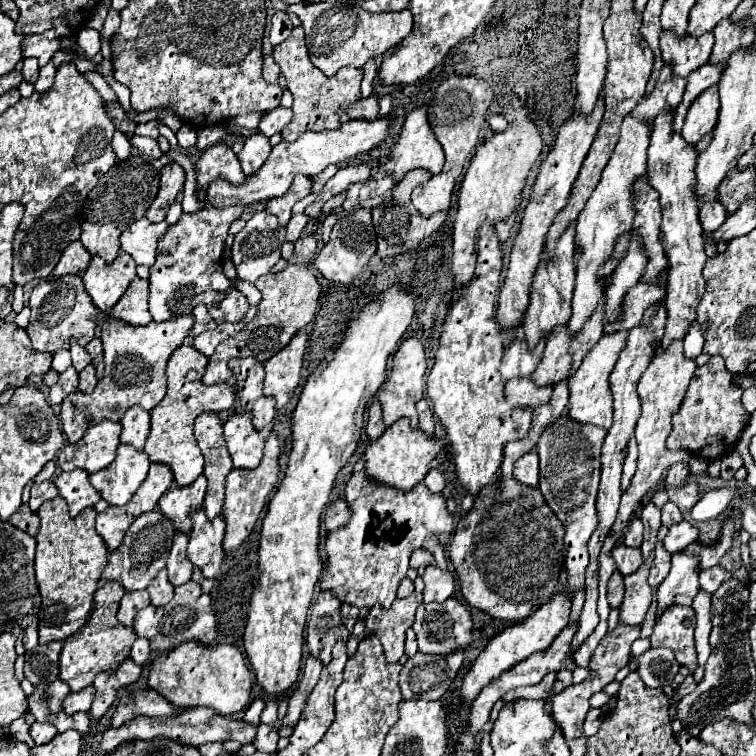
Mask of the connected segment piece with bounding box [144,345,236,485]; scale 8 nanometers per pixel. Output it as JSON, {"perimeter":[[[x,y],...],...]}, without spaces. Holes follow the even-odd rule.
{"perimeter":[[[180,345],[180,349],[176,349],[176,353],[172,353],[168,367],[166,367],[166,379],[168,379],[168,391],[164,395],[164,399],[150,411],[152,415],[152,429],[150,435],[146,439],[146,447],[144,453],[150,457],[152,463],[164,463],[172,469],[174,473],[174,481],[178,485],[190,485],[200,473],[202,473],[202,465],[204,465],[204,457],[198,449],[196,443],[192,443],[192,423],[196,419],[196,415],[204,413],[204,411],[228,411],[236,399],[234,389],[216,385],[216,387],[206,387],[200,379],[204,375],[206,369],[206,361],[208,357],[204,357],[196,347],[192,345]],[[194,369],[196,371],[196,379],[188,381],[186,373]]]}

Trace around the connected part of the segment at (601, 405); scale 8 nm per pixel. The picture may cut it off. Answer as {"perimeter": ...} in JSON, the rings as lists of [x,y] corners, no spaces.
{"perimeter":[[[616,331],[612,335],[602,337],[594,349],[588,353],[588,357],[582,361],[580,369],[576,371],[576,375],[570,377],[568,381],[568,417],[572,421],[578,421],[582,425],[596,425],[602,429],[610,429],[612,427],[612,393],[610,393],[610,383],[608,383],[608,375],[614,369],[614,363],[618,359],[618,353],[624,349],[628,331]]]}

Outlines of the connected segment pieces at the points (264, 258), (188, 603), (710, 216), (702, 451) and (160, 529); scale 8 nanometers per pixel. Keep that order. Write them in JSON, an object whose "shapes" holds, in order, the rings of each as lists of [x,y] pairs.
{"shapes":[[[[266,211],[254,213],[252,219],[248,219],[246,227],[236,235],[232,245],[232,263],[236,267],[236,275],[240,281],[254,283],[258,277],[270,273],[270,269],[280,259],[280,247],[284,243],[284,229],[278,225],[276,217],[272,217]]],[[[188,581],[186,585],[180,585],[174,589],[174,597],[168,605],[144,607],[136,615],[134,631],[138,637],[146,637],[150,641],[150,647],[158,651],[170,651],[184,641],[198,641],[198,643],[210,645],[216,637],[216,617],[212,611],[212,599],[210,595],[202,593],[198,583]]],[[[710,201],[700,207],[700,221],[702,221],[702,227],[706,233],[716,231],[726,217],[728,217],[728,213],[720,201]]],[[[720,355],[710,357],[706,365],[696,367],[682,407],[672,419],[674,429],[666,441],[668,449],[684,449],[702,459],[718,459],[732,451],[750,421],[750,413],[740,403],[740,393],[742,387],[732,381],[732,375],[724,367],[724,359]]],[[[156,509],[142,513],[132,523],[128,533],[124,535],[122,545],[110,553],[108,565],[102,571],[102,579],[112,579],[112,581],[122,583],[126,591],[146,589],[148,583],[156,577],[156,573],[160,573],[166,567],[168,549],[172,547],[174,533],[176,533],[176,529],[174,529],[172,521],[168,521],[168,517],[164,517],[164,513],[160,513]]]]}

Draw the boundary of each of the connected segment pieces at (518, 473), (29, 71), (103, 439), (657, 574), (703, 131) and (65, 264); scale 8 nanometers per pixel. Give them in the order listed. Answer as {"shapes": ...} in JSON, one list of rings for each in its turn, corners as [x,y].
{"shapes":[[[[532,449],[514,463],[514,479],[528,487],[538,487],[538,453]]],[[[24,59],[24,67],[22,67],[22,75],[24,75],[24,79],[26,81],[30,81],[30,83],[34,83],[36,79],[38,79],[38,71],[40,71],[40,67],[38,67],[38,61],[36,59]]],[[[100,421],[100,425],[92,425],[78,443],[66,445],[60,451],[58,463],[62,471],[84,469],[88,473],[96,473],[108,467],[120,445],[120,431],[122,425],[118,421]]],[[[656,543],[656,549],[654,549],[654,563],[652,563],[652,569],[650,569],[650,585],[652,589],[656,589],[660,585],[660,581],[668,575],[668,569],[670,569],[670,553],[664,549],[662,543]]],[[[718,85],[708,87],[700,97],[696,97],[692,107],[688,109],[684,129],[682,129],[682,137],[692,147],[696,147],[696,143],[700,143],[702,137],[714,129],[718,121],[718,109],[720,109]]],[[[74,241],[68,245],[68,249],[64,249],[56,269],[52,271],[54,277],[62,277],[62,275],[74,275],[74,273],[82,273],[88,263],[90,263],[92,255],[84,249],[84,245],[80,241]]]]}

